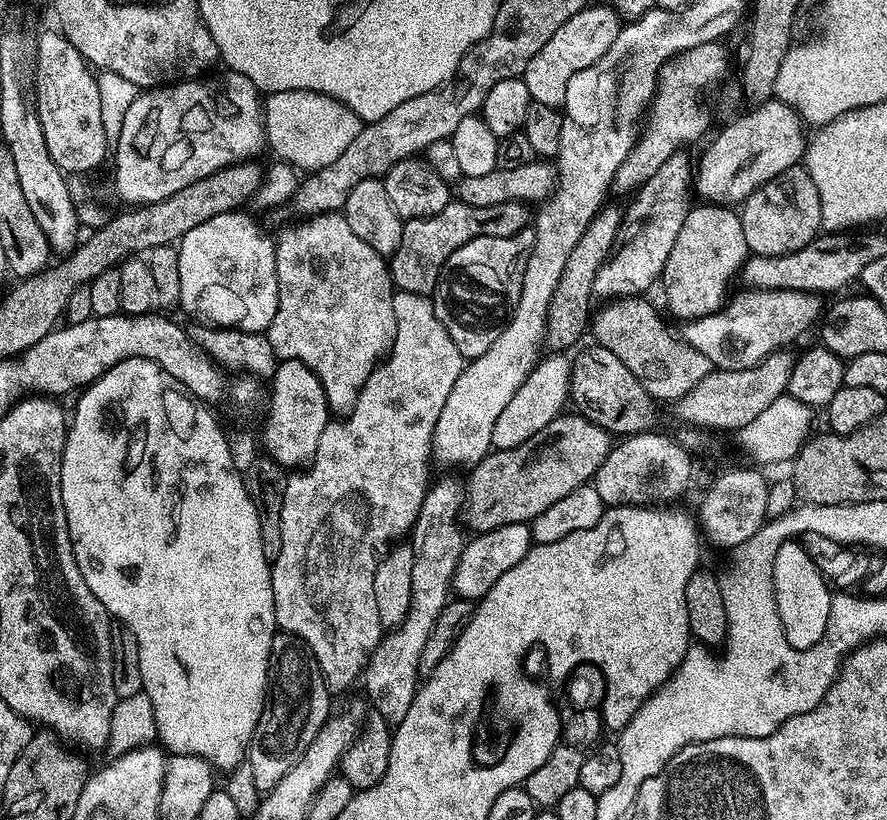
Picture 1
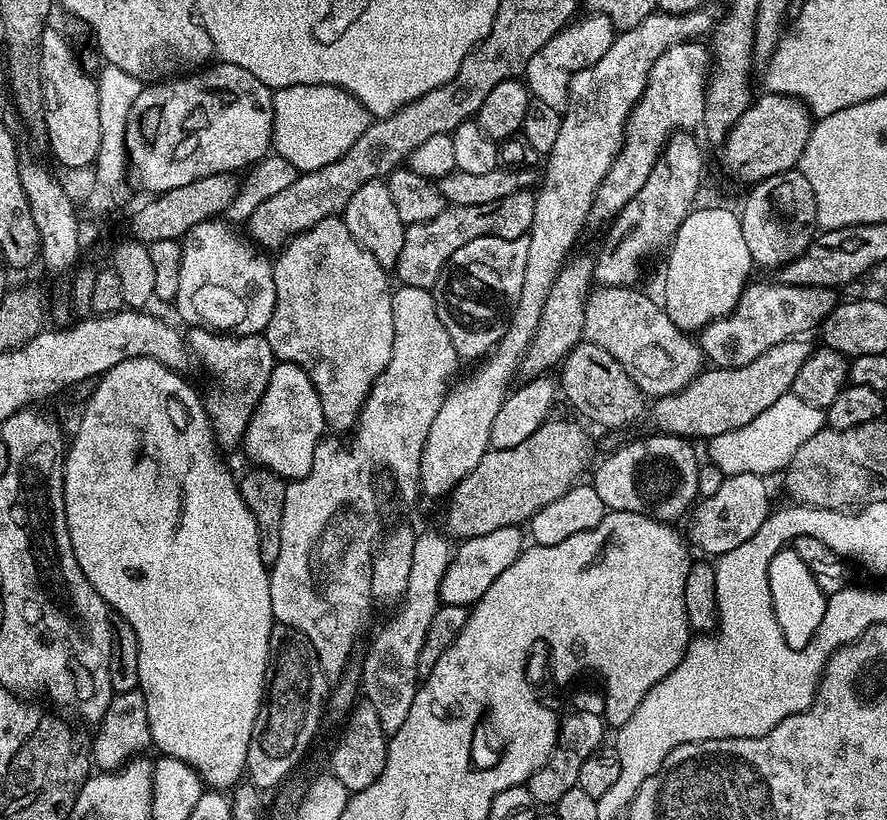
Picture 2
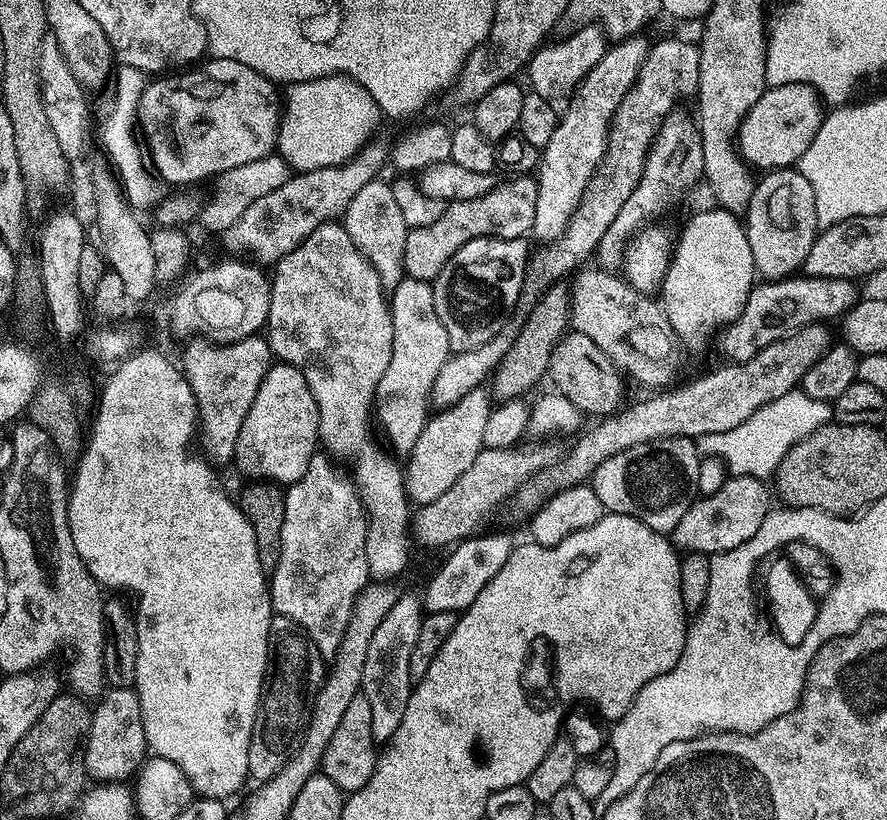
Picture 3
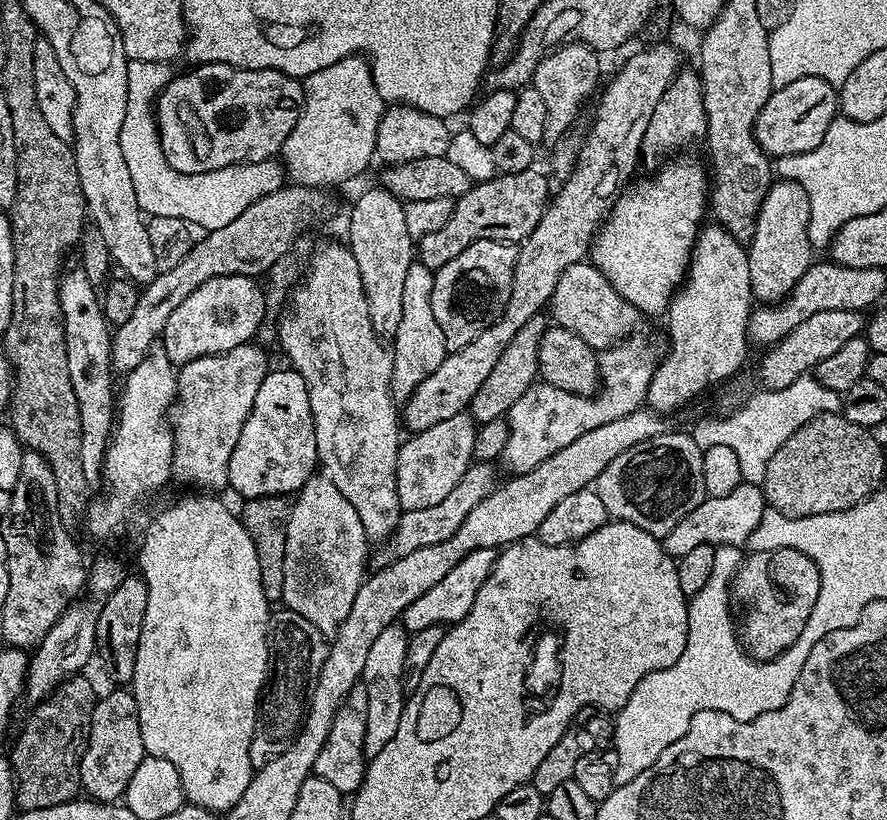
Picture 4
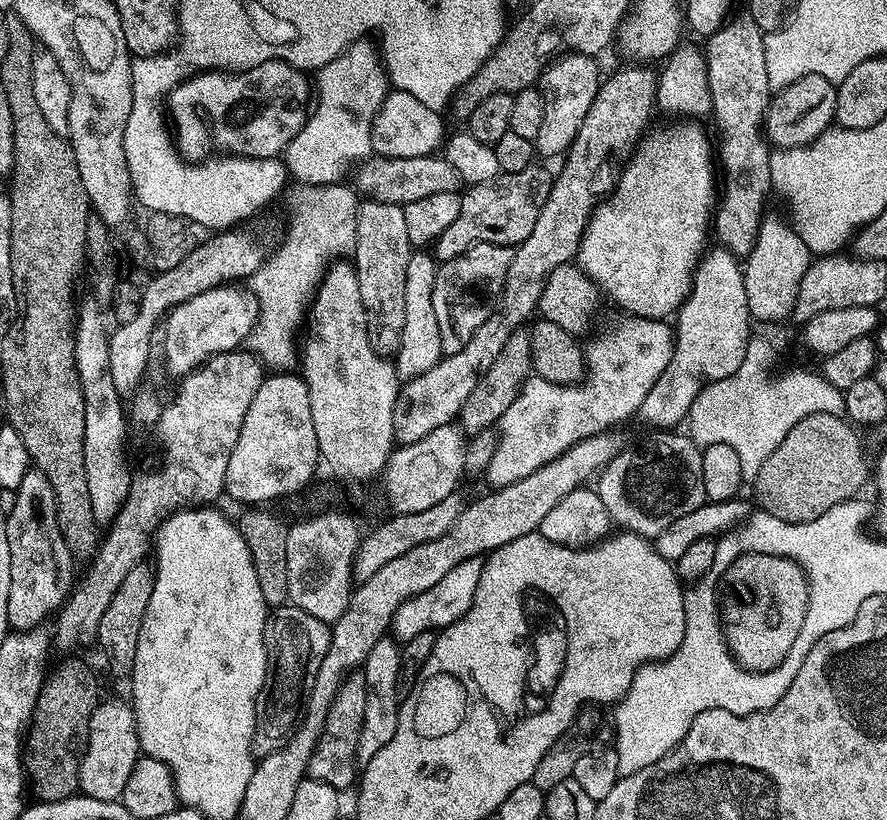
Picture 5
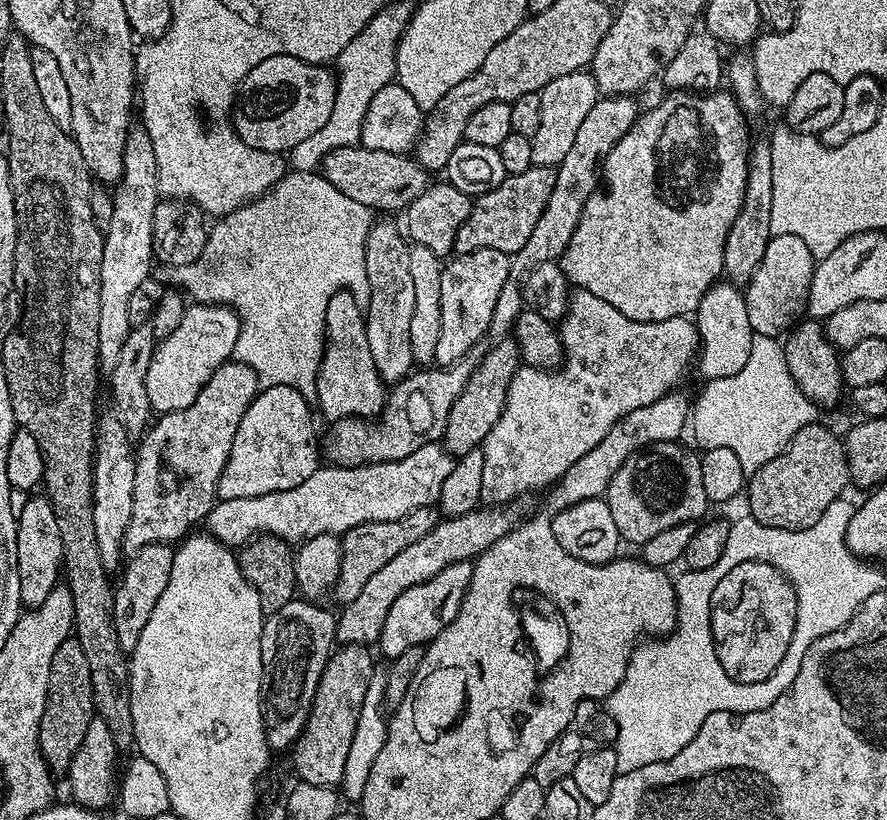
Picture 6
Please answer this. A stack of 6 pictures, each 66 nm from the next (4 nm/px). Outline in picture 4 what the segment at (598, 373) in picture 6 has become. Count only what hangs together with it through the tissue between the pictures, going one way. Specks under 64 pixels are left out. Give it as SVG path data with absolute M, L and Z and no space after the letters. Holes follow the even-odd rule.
M625 338L599 353L600 386L598 394L579 396L573 392L558 390L546 383L537 382L530 390L526 390L526 394L522 394L522 398L518 398L518 402L514 402L514 406L510 406L506 417L508 441L502 455L503 462L508 463L509 473L519 474L534 470L534 466L550 458L550 454L558 454L562 446L570 446L574 438L582 438L582 434L587 434L588 431L595 430L598 426L606 426L606 422L614 422L614 418L622 418L626 414L637 411L647 401L647 388L656 370L658 355L656 356L654 345L647 344L644 340L634 339Z

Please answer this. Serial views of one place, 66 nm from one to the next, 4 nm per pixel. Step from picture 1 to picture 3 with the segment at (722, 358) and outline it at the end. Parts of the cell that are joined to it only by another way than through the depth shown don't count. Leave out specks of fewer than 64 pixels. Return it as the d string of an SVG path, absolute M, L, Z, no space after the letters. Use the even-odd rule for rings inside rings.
M803 274L775 282L757 283L746 299L741 316L723 331L727 359L733 364L741 364L754 358L758 350L778 342L806 324L832 322L835 316L843 317L857 304L856 287L851 280L831 280Z

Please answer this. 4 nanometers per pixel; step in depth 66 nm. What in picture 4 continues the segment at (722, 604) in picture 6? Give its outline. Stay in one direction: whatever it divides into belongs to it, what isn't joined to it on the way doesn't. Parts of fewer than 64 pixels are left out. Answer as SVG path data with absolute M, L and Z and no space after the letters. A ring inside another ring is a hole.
M793 548L749 551L741 559L732 577L730 596L738 609L740 645L753 661L771 662L796 641L814 610L814 602L818 602L819 589L820 571L816 563Z

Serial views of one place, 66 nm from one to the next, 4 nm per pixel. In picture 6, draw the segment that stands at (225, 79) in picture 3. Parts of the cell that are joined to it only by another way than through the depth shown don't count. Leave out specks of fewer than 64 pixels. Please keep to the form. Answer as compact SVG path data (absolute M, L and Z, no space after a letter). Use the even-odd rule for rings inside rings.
M275 56L266 58L254 66L240 81L236 99L231 105L232 120L230 127L238 138L256 150L291 153L298 142L310 138L318 126L326 122L333 109L334 94L336 93L336 78L331 67L323 64L307 64L293 56Z

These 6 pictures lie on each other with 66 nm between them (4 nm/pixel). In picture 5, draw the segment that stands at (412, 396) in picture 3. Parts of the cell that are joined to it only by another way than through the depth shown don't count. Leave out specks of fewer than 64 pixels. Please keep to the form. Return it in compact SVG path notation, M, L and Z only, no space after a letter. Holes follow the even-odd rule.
M424 250L413 251L410 262L406 262L406 318L402 321L402 338L394 357L397 377L413 380L415 376L426 374L444 356L442 334L438 330L438 318L434 314L434 282L436 281L437 261Z

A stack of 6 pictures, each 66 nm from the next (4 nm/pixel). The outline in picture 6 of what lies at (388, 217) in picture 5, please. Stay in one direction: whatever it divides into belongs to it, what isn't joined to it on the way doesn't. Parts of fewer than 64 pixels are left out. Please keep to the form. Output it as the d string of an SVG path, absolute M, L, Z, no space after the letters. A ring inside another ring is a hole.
M384 218L381 222L373 223L364 243L364 261L366 262L366 274L368 275L368 306L366 302L366 315L364 325L366 326L366 338L370 342L370 358L374 358L374 366L382 377L385 385L391 386L398 380L413 371L414 361L412 359L412 347L410 346L410 318L414 314L414 281L410 279L410 247L405 233L399 227L391 224L391 219Z

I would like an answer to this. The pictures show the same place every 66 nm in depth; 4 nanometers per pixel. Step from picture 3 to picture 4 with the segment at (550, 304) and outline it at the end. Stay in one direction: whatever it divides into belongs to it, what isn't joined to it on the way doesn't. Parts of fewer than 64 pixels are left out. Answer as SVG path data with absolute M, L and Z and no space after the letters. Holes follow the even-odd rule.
M541 314L530 318L514 338L510 338L510 346L506 346L506 351L502 353L502 358L490 370L490 375L486 377L486 382L478 386L478 394L474 394L470 405L470 415L477 425L507 417L510 406L526 394L532 385L537 383L540 367L538 366L538 346L540 345L540 336L550 326L550 320L547 315Z

